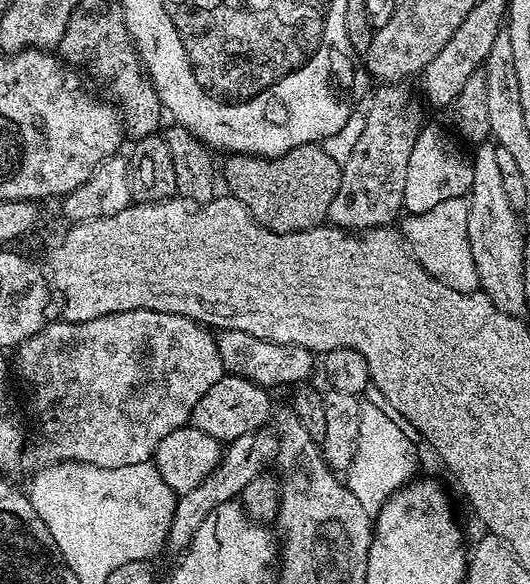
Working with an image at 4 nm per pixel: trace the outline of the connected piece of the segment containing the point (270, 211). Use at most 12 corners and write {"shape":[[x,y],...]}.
{"shape":[[323,144],[223,159],[263,229],[325,224],[342,165]]}

